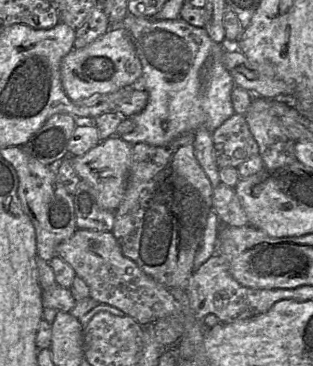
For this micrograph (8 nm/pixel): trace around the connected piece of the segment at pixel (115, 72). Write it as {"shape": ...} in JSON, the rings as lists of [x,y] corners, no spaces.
{"shape":[[[114,27],[89,45],[80,49],[73,48],[62,59],[60,73],[66,95],[72,101],[78,101],[94,94],[136,86],[142,74],[142,65],[129,33],[123,27]]]}

